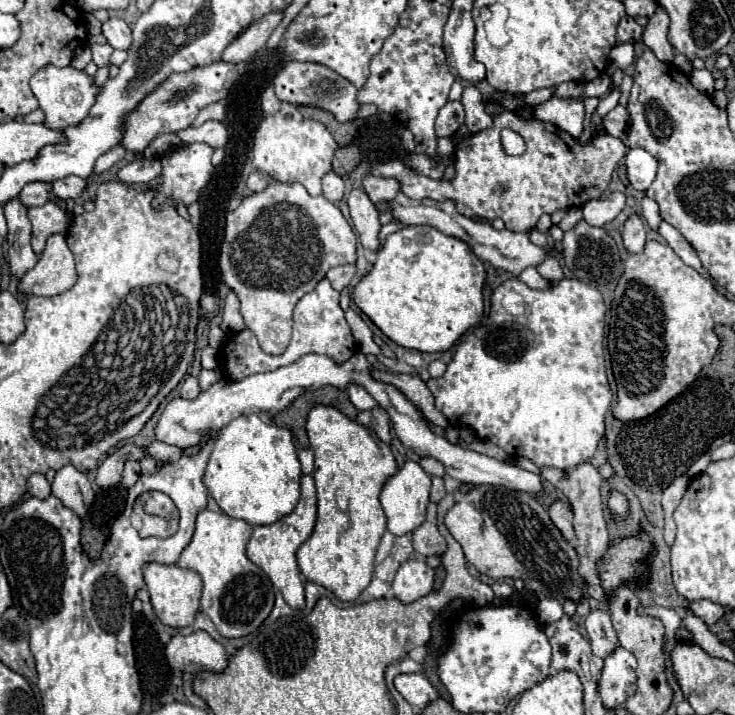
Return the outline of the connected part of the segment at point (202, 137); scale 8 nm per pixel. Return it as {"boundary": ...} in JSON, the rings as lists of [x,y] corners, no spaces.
{"boundary":[[[205,122],[199,128],[183,130],[179,136],[187,144],[205,142],[205,144],[209,144],[213,148],[221,148],[221,146],[227,144],[227,130],[225,130],[225,126],[221,122]]]}

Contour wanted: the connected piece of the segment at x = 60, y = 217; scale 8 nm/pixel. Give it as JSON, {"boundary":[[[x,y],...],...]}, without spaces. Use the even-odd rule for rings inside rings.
{"boundary":[[[47,202],[43,206],[29,208],[29,220],[33,224],[33,236],[31,236],[33,252],[39,256],[45,248],[45,240],[53,232],[65,230],[65,212],[55,202]]]}

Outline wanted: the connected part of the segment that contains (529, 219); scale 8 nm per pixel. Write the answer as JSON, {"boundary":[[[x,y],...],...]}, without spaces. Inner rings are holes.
{"boundary":[[[503,112],[495,118],[493,128],[469,134],[455,146],[453,180],[433,180],[421,176],[399,158],[373,164],[369,174],[395,178],[401,186],[401,192],[413,200],[451,200],[455,202],[457,212],[467,218],[481,218],[487,222],[501,218],[507,230],[531,234],[541,214],[553,214],[561,208],[573,206],[581,208],[589,200],[599,200],[607,190],[613,170],[625,156],[625,152],[627,146],[623,148],[623,142],[619,138],[613,138],[605,130],[593,134],[583,144],[579,138],[569,136],[567,132],[549,122],[519,118],[511,112]],[[503,128],[517,132],[525,140],[523,154],[509,156],[505,152],[499,136]]]}

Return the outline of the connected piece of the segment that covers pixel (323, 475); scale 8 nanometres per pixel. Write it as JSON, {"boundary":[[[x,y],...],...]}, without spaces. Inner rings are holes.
{"boundary":[[[331,406],[309,410],[307,436],[315,454],[317,524],[313,534],[297,550],[297,564],[309,582],[325,586],[339,600],[355,601],[369,586],[375,568],[375,552],[387,528],[379,492],[383,482],[397,472],[397,464],[391,448],[385,444],[383,450],[367,426],[349,420]]]}

